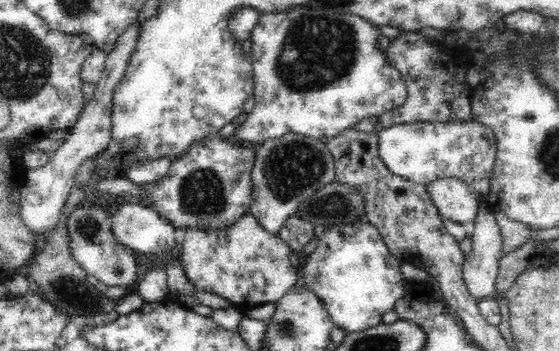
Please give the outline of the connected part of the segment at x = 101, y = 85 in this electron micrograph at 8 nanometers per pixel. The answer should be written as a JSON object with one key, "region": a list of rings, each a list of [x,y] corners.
{"region":[[[136,18],[128,23],[124,28],[124,33],[116,41],[116,47],[107,53],[105,68],[95,85],[94,98],[85,103],[75,121],[76,125],[73,125],[70,133],[67,133],[66,141],[52,153],[50,161],[47,161],[44,167],[25,170],[25,182],[21,189],[20,216],[24,219],[24,224],[28,226],[28,230],[32,230],[41,239],[48,237],[48,233],[55,230],[66,199],[70,195],[70,187],[74,183],[74,175],[76,175],[78,167],[86,159],[104,151],[112,139],[111,111],[114,88],[124,77],[129,59],[136,48],[140,30],[140,23],[137,23]]]}

